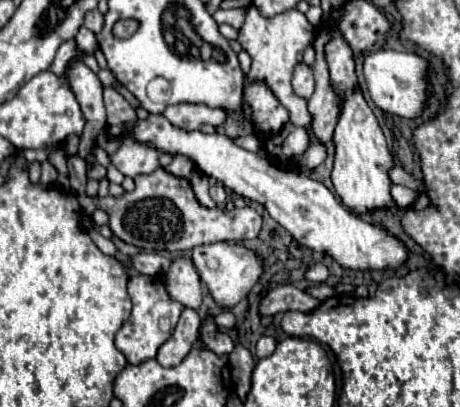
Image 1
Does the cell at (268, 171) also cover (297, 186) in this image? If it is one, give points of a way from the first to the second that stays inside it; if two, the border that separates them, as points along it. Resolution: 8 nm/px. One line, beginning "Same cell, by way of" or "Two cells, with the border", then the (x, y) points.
Same cell, by way of (283, 180)

